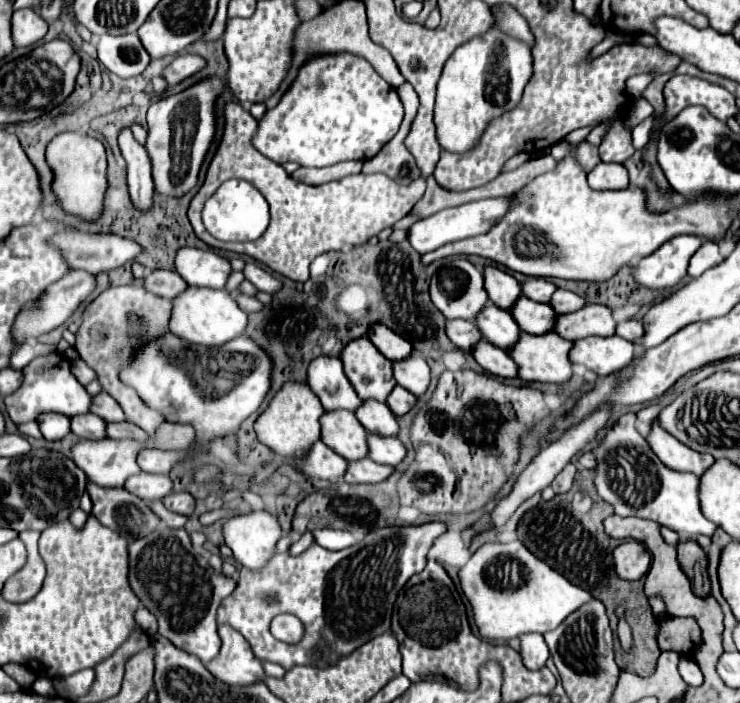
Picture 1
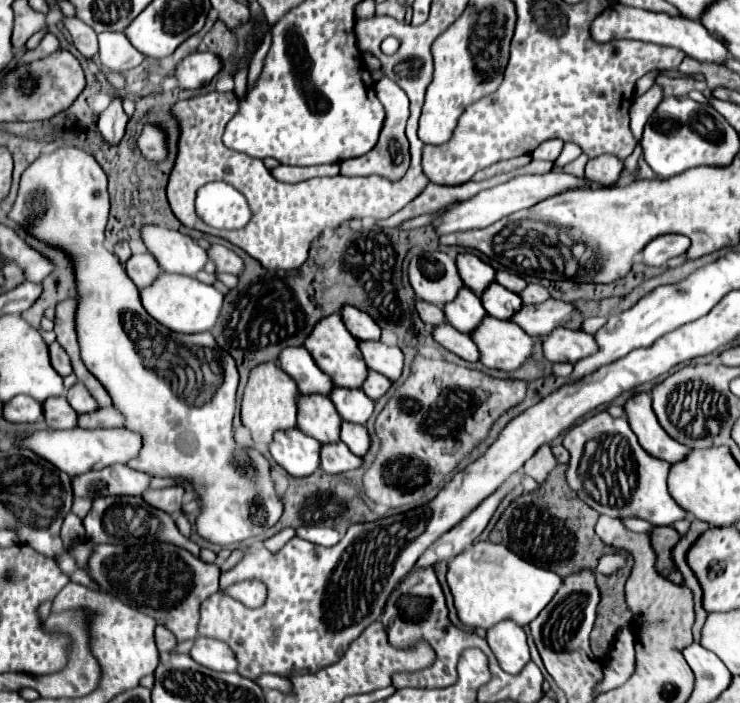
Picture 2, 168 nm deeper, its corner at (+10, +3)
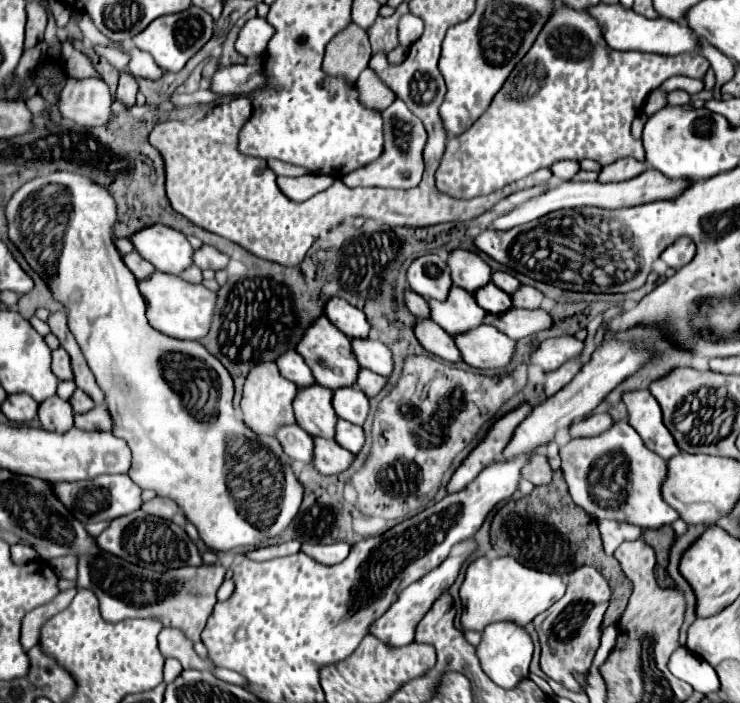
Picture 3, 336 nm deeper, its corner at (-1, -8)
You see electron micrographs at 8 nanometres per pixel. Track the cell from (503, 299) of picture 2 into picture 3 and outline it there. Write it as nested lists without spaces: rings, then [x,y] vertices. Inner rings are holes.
[[[488,283],[488,285],[482,287],[480,291],[476,291],[474,297],[476,297],[478,305],[480,305],[484,311],[492,313],[492,315],[500,315],[502,311],[510,311],[510,309],[512,309],[512,299],[510,299],[510,295],[504,293],[504,291],[500,291],[494,283]]]

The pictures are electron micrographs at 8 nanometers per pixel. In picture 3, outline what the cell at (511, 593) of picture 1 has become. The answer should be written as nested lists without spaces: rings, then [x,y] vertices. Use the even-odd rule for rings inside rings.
[[[512,557],[474,559],[466,569],[466,579],[460,587],[460,599],[464,603],[462,627],[472,631],[484,631],[488,623],[512,621],[526,627],[536,615],[544,613],[552,603],[556,603],[566,591],[566,583],[558,575],[542,573],[520,565]]]

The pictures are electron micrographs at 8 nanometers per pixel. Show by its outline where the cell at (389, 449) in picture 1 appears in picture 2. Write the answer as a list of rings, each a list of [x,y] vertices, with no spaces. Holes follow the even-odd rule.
[[[341,422],[341,442],[345,442],[355,456],[363,456],[371,440],[365,426],[353,422]]]

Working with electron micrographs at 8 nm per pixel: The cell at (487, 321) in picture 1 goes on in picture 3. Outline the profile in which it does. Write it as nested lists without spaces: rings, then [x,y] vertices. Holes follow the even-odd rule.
[[[452,287],[446,301],[430,301],[432,319],[450,335],[472,331],[484,323],[486,311],[476,303],[474,295],[462,287]]]

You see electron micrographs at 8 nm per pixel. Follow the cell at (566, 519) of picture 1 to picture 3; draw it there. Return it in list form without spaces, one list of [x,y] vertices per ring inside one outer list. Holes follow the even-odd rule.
[[[554,471],[554,481],[550,485],[540,485],[528,497],[508,501],[496,511],[492,521],[492,547],[498,555],[510,555],[530,569],[556,575],[568,575],[576,567],[584,565],[596,567],[608,579],[612,589],[612,599],[604,615],[602,629],[608,625],[618,625],[630,599],[632,583],[620,569],[620,563],[604,553],[598,523],[582,507],[572,503],[562,471]]]

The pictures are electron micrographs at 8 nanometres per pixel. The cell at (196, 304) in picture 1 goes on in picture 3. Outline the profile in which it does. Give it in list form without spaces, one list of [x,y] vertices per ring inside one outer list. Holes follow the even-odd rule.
[[[156,271],[148,281],[138,283],[140,293],[146,301],[146,317],[150,325],[168,337],[176,339],[204,339],[212,327],[212,315],[216,311],[216,293],[204,285],[192,285],[176,275]]]

